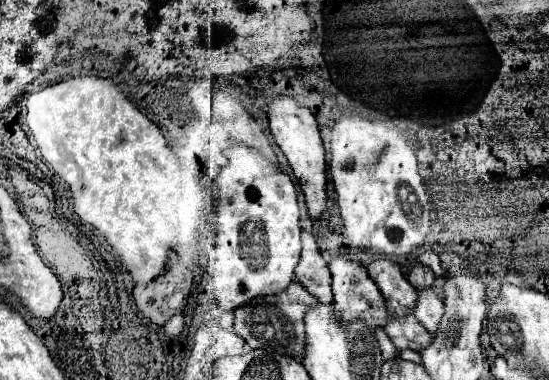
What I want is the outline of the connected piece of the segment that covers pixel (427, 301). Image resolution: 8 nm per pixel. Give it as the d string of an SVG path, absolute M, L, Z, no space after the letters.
M416 286L416 304L412 308L412 314L428 328L428 332L436 332L436 324L442 316L442 300L436 296L432 288Z

